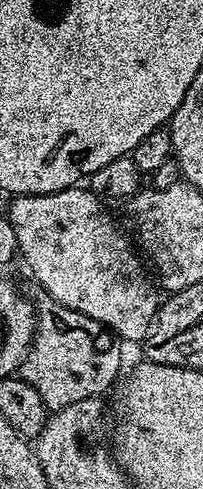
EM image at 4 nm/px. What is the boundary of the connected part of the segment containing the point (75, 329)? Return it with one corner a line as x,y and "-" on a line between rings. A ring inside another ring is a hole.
43,291
37,294
34,297
36,334
19,367
19,377
42,395
42,403
49,411
70,407
70,403
82,403
82,399
100,397
108,388
109,392
121,376
120,353
96,346
96,332
101,332
102,327
78,311
62,307
50,294

